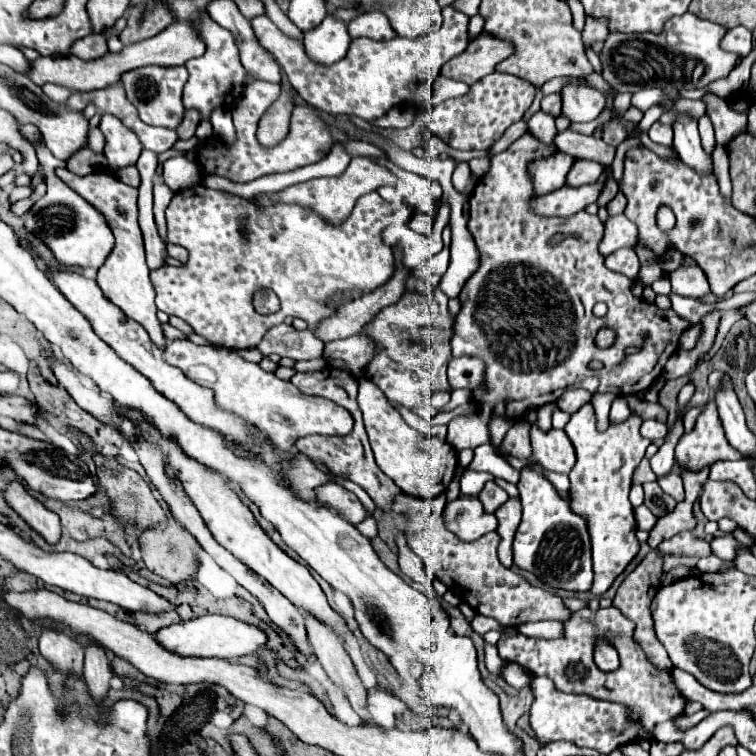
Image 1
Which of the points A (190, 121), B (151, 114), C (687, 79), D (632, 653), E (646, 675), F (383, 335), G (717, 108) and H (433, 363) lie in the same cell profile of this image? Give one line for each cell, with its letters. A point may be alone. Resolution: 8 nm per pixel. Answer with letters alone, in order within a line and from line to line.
A
B
C
D E
F H
G

